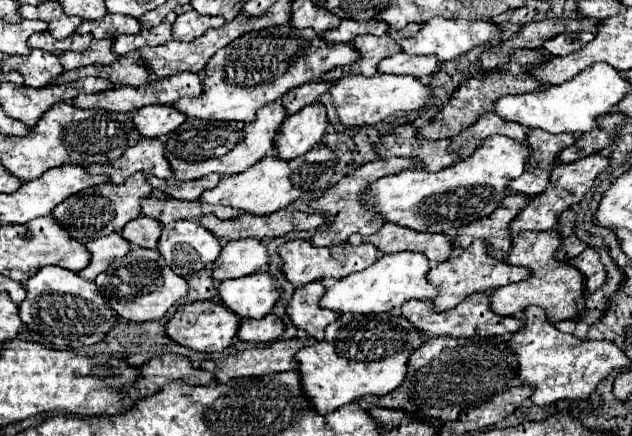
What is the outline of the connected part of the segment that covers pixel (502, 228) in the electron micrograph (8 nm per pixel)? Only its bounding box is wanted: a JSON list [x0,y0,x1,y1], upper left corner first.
[453,194,529,260]

